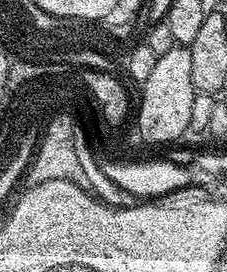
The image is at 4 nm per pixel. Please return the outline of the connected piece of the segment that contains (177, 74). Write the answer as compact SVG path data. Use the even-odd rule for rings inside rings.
M176 46L168 54L158 57L152 74L141 81L142 97L136 100L136 131L150 144L173 145L182 135L190 132L192 102L195 90L192 86L192 54L189 47Z

